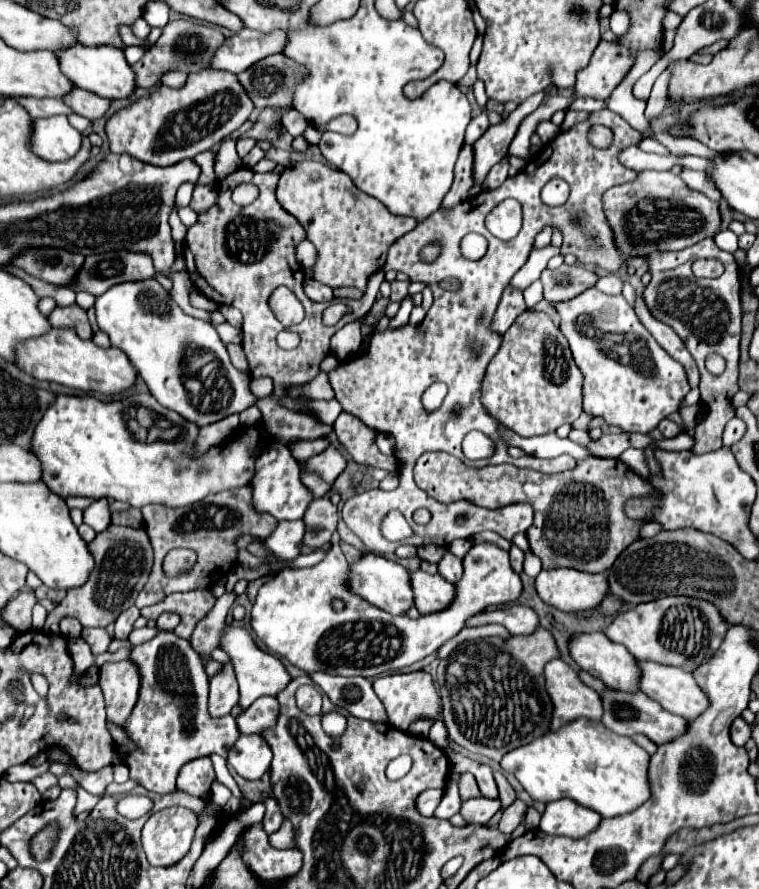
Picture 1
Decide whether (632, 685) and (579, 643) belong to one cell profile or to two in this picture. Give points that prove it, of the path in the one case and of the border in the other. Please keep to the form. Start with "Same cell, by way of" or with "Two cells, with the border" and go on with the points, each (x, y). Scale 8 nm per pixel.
Same cell, by way of (606, 668)

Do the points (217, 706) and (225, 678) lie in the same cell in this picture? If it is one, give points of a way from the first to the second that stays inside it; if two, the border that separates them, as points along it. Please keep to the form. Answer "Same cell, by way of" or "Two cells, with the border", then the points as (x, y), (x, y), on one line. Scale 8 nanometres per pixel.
Same cell, by way of (215, 693)

